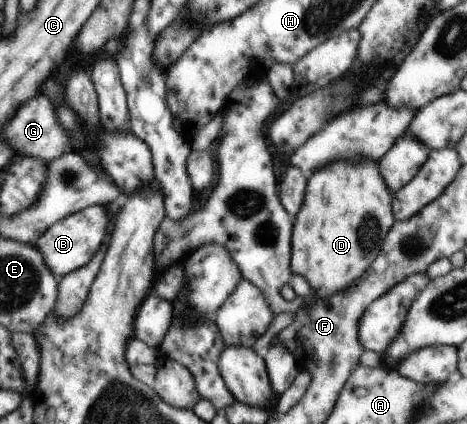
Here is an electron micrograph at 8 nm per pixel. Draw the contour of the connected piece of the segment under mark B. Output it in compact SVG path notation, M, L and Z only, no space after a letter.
M89 206L54 223L37 240L35 247L41 248L41 253L45 256L49 269L53 271L59 281L64 275L79 270L80 267L91 261L96 251L101 249L103 243L107 241L111 229L113 229L112 223L112 213L109 207Z

